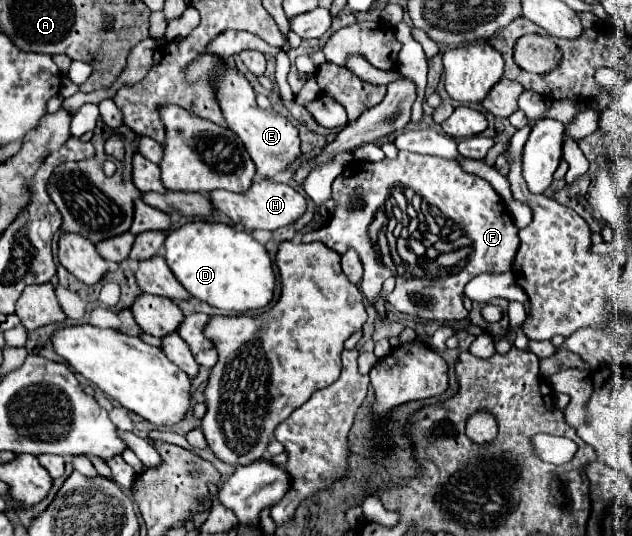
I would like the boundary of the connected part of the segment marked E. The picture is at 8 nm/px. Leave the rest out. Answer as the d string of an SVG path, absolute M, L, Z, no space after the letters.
M211 54L201 56L199 60L195 60L195 64L191 64L191 68L187 68L187 76L195 82L201 74L205 72L213 72L217 74L215 86L217 86L217 94L219 94L219 104L223 110L223 116L229 124L229 128L241 138L243 146L247 148L251 160L257 166L257 174L261 178L273 178L277 172L287 170L295 158L301 156L301 148L299 148L299 134L297 128L283 116L279 116L275 110L263 110L257 106L255 102L255 92L253 86L247 82L247 78L237 70L227 70L225 66L219 64L219 60Z

